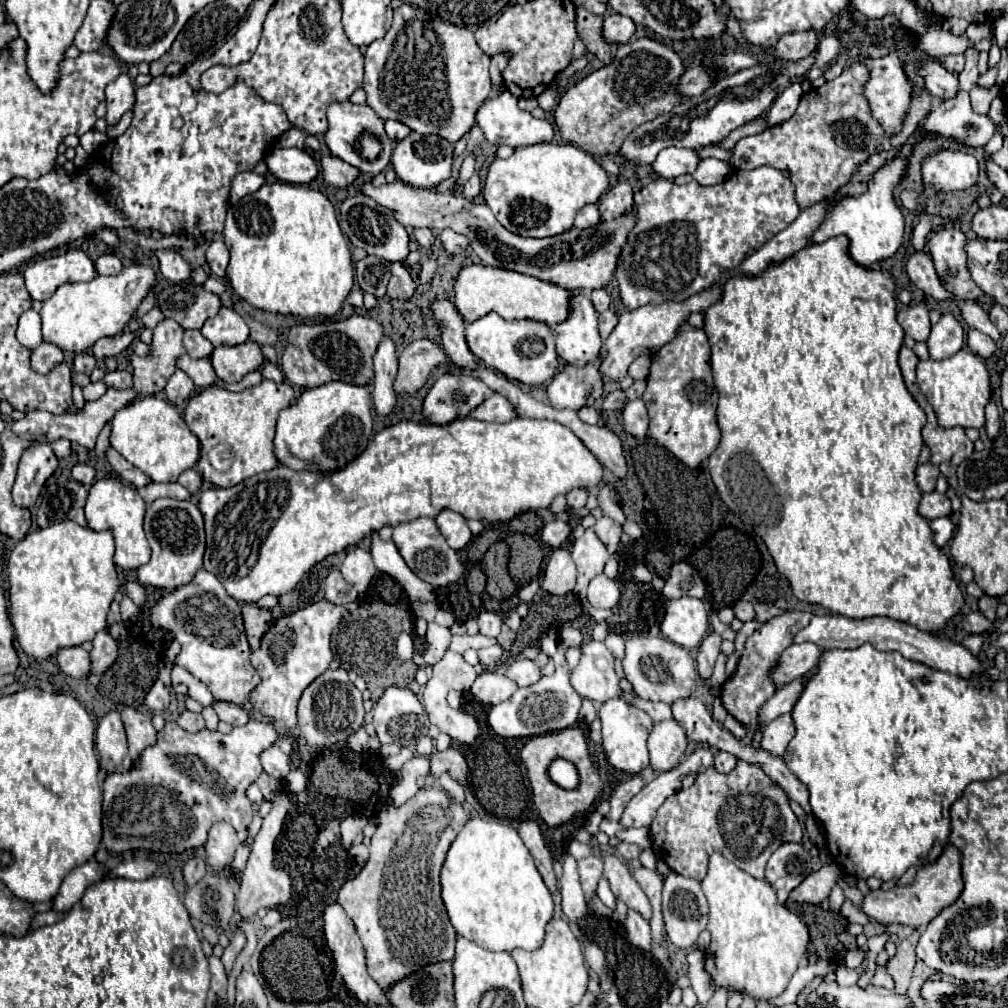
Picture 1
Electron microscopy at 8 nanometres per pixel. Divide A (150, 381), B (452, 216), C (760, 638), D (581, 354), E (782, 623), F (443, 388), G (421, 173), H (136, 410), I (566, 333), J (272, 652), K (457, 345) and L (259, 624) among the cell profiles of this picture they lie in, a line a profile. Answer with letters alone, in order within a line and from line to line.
A
B
C E
D I
F
G
H
J
K
L

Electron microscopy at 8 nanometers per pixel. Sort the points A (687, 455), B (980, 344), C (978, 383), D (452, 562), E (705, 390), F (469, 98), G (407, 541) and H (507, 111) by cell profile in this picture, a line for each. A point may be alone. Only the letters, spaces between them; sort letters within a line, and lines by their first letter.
A E
B
C
D G
F
H

